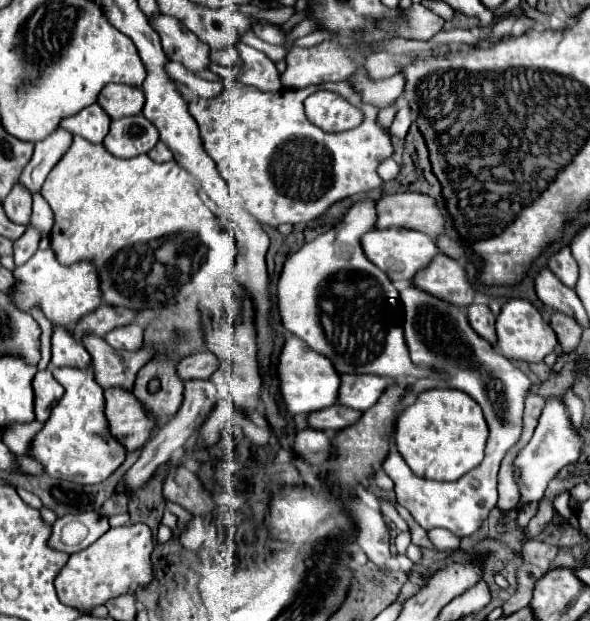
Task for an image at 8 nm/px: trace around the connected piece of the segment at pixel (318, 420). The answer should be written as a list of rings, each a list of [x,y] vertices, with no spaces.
[[[331,405],[327,409],[315,411],[309,415],[309,425],[313,429],[321,431],[341,431],[345,427],[351,427],[361,419],[361,411],[353,411],[351,407],[345,405]]]

